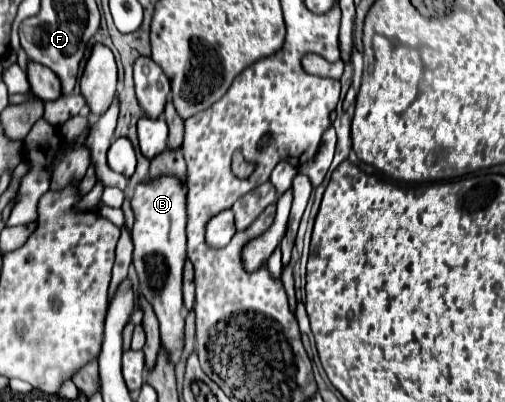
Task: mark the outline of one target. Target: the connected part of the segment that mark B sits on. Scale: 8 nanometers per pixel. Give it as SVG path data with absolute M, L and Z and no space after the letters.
M161 177L157 181L141 183L131 199L135 225L133 225L133 263L139 275L139 285L147 301L151 301L159 325L161 325L161 345L177 357L183 347L183 325L185 319L181 315L183 297L181 297L181 275L185 263L185 189L179 185L175 177Z

